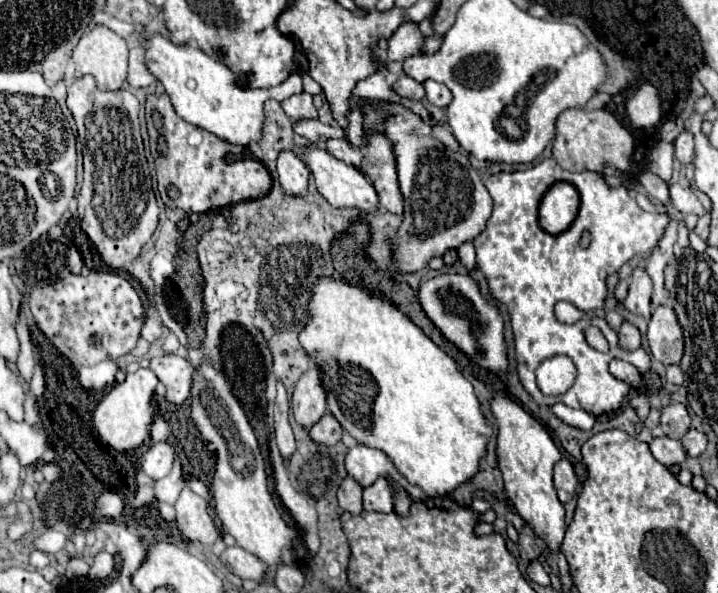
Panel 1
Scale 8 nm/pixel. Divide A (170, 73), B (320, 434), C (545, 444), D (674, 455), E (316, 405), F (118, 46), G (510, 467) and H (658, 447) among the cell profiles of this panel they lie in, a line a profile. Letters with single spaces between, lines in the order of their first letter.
A
B
C G
D H
E
F

